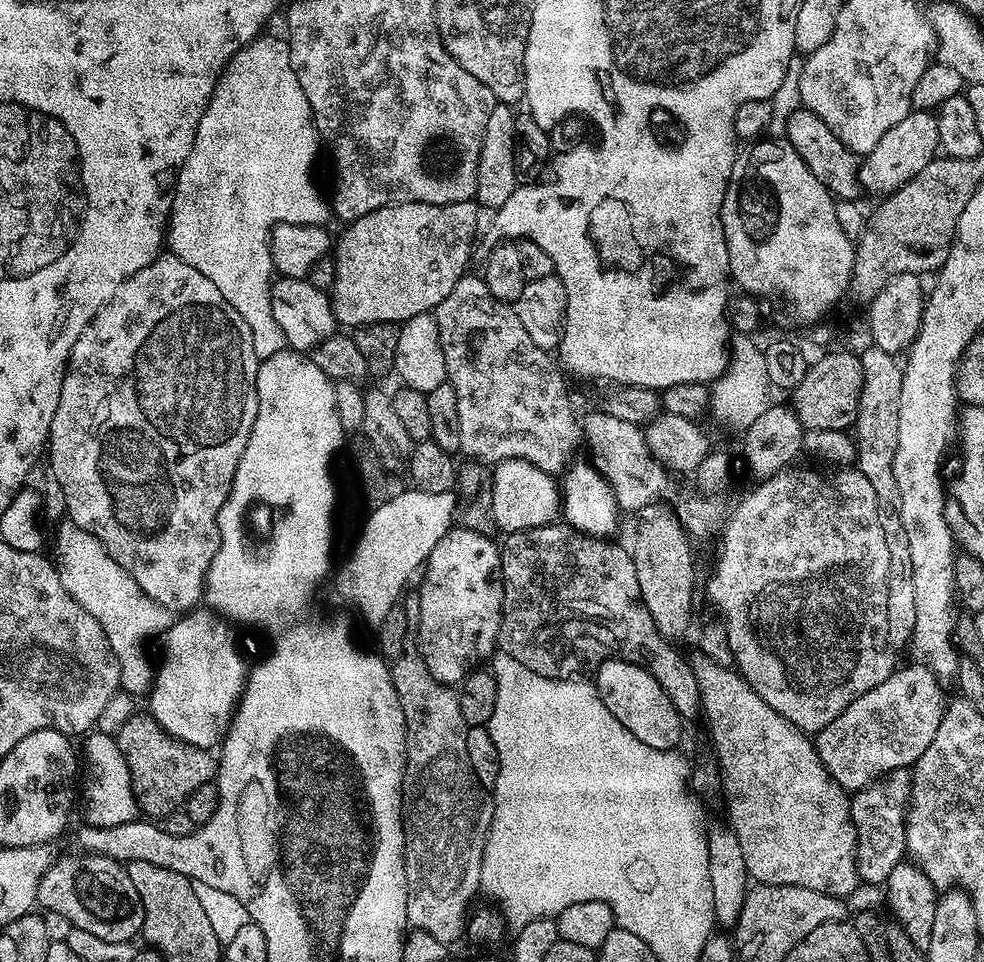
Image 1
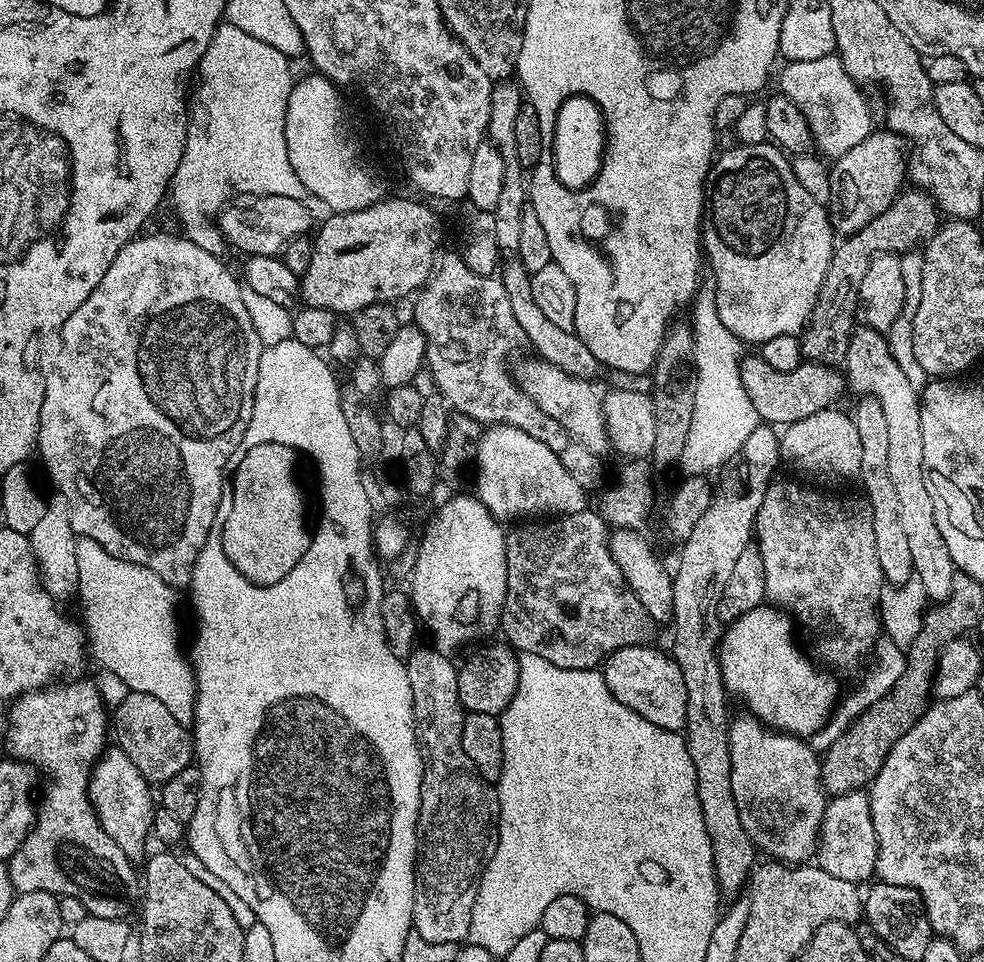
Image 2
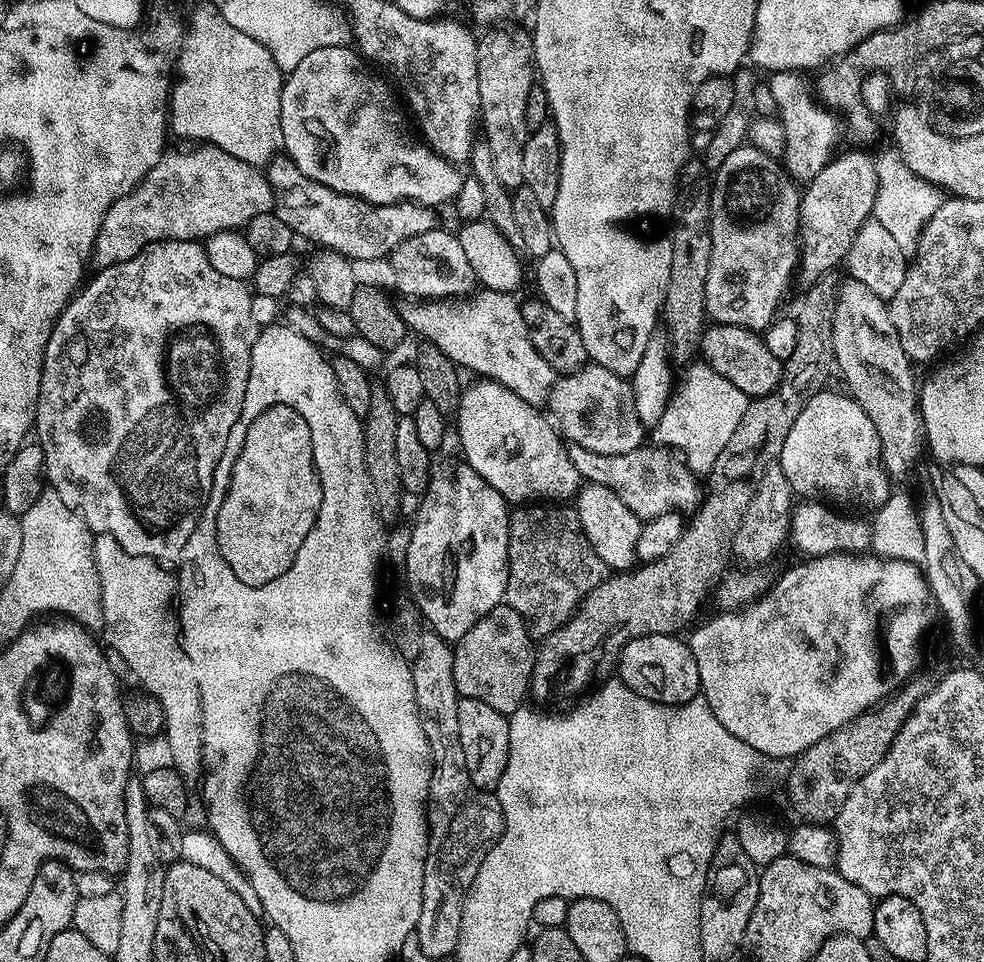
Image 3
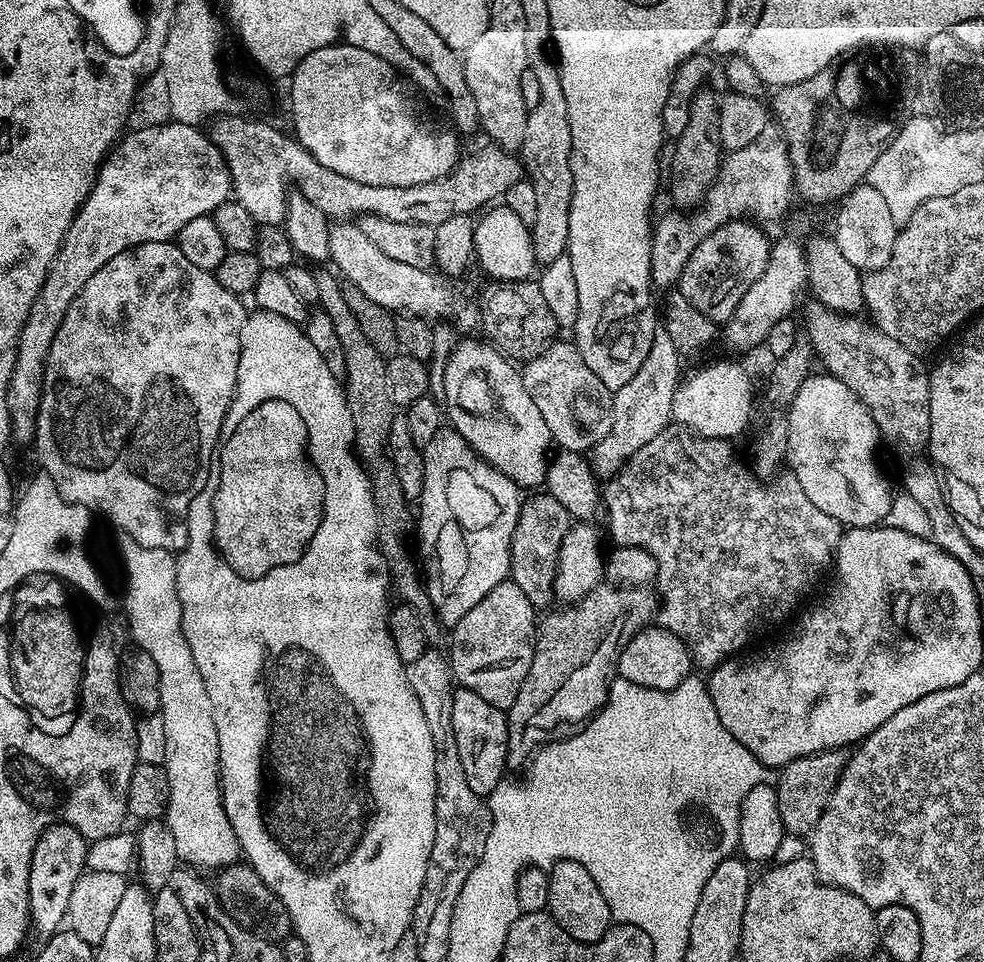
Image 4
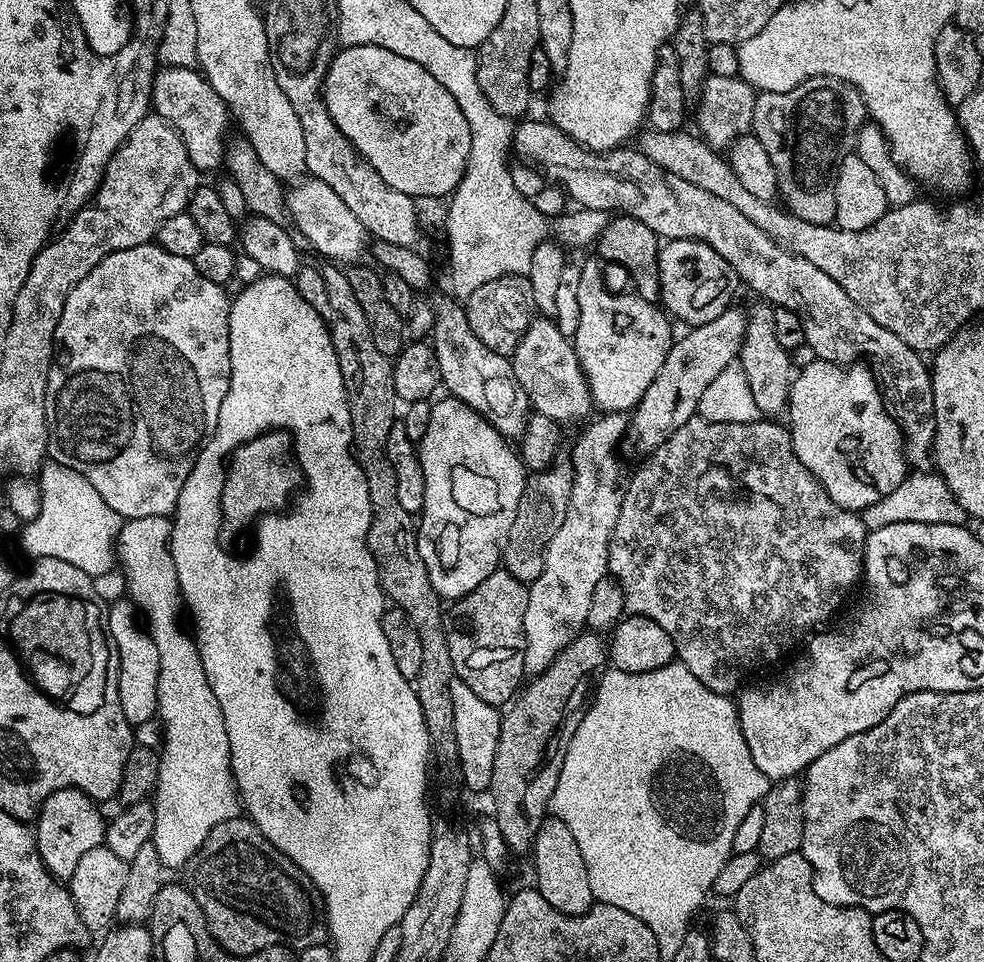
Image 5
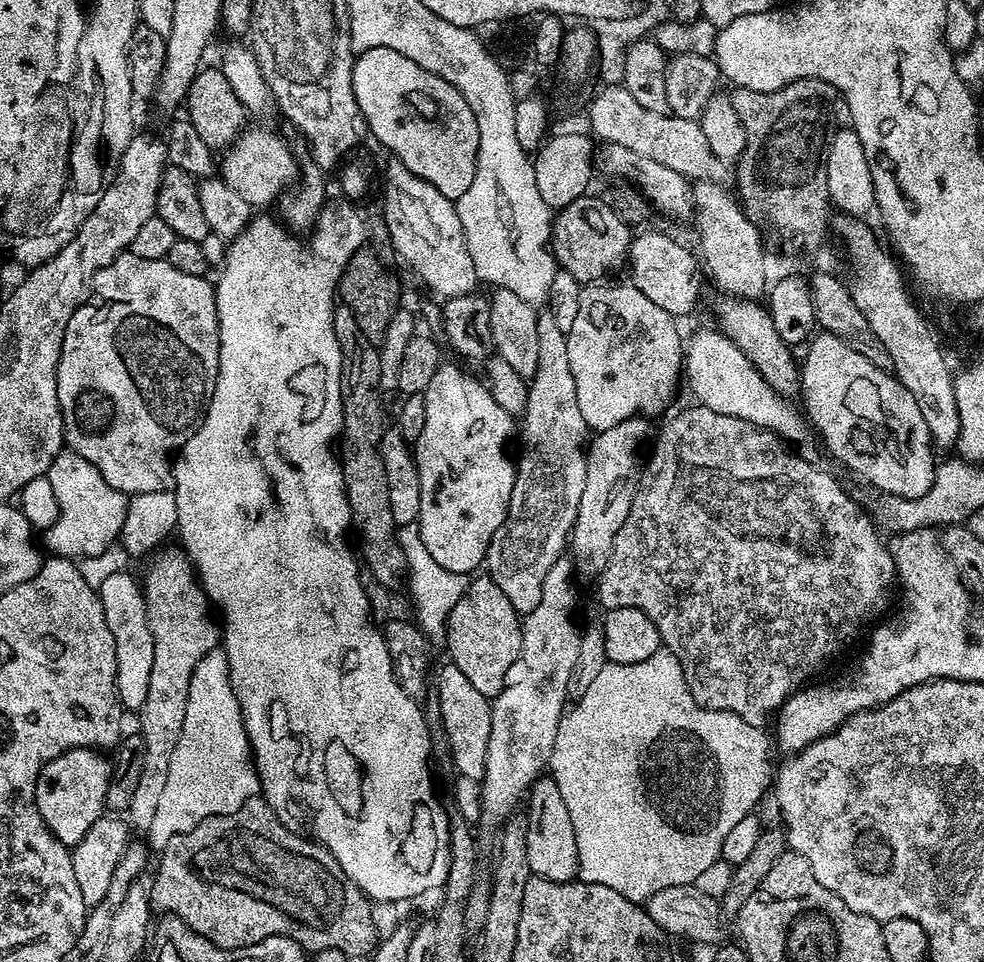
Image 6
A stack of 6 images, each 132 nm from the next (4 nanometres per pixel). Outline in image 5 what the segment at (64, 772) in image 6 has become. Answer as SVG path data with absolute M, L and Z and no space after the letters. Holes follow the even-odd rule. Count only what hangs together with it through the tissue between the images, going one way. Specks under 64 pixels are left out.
M63 788L44 799L36 818L36 845L46 870L55 880L72 879L79 860L89 850L101 847L106 840L106 816L99 812L97 801L77 788Z

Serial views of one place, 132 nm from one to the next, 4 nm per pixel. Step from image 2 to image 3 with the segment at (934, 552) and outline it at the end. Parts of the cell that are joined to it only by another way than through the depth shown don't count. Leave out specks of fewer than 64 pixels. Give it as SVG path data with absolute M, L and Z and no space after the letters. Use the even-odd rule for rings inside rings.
M848 278L841 283L836 295L834 306L834 318L832 322L832 359L835 371L840 372L844 379L843 387L847 395L856 400L858 406L866 412L866 418L874 424L874 430L878 430L880 439L880 459L884 461L884 468L888 471L893 481L904 480L912 472L916 459L926 448L924 434L924 419L920 417L920 405L918 403L918 376L912 373L913 361L902 350L902 342L898 342L898 330L894 330L894 322L890 322L888 305L880 300L862 282Z

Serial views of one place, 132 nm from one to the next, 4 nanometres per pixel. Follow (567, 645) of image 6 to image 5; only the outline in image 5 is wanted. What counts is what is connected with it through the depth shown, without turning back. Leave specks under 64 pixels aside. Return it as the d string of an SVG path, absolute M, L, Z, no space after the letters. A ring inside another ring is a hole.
M604 412L598 416L572 448L570 506L566 506L566 518L546 546L542 574L528 584L524 671L529 677L545 672L561 650L585 631L594 586L609 575L608 547L624 501L620 456L616 451L629 435L630 420L622 412Z

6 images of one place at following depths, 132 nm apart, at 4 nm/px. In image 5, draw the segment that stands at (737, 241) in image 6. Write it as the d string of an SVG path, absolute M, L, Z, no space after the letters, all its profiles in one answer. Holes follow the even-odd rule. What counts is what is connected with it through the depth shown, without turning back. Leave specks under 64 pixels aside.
M758 302L748 312L747 332L744 335L743 346L740 347L738 357L739 367L746 374L751 393L763 415L778 416L787 409L787 402L791 383L794 379L794 367L790 360L791 353L779 342L775 336L775 309L766 302Z

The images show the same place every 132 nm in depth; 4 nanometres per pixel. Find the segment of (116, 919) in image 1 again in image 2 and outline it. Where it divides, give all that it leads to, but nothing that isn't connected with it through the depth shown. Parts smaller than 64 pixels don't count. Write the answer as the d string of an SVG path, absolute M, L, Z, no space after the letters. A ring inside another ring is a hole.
M72 678L67 682L53 682L46 688L37 688L34 692L26 692L24 695L17 696L15 700L11 701L9 708L12 709L8 712L8 737L4 740L5 746L8 747L7 755L14 760L23 760L25 764L31 766L33 769L39 770L39 768L41 768L48 781L44 784L44 793L42 793L41 796L39 793L36 819L32 822L31 832L29 832L28 837L22 842L22 846L18 846L18 850L6 863L8 873L10 874L10 882L17 893L50 892L57 898L61 896L79 896L86 906L88 915L97 916L98 918L118 918L119 920L123 920L131 917L132 907L134 907L134 912L138 901L141 899L142 880L138 875L137 869L136 872L132 869L135 868L133 861L128 860L126 854L122 854L122 849L118 847L118 842L114 842L114 838L110 838L110 834L106 834L106 830L102 828L102 822L98 822L96 811L88 797L88 783L90 782L92 768L104 753L106 747L106 741L104 741L104 739L109 739L110 736L110 716L106 711L101 689L96 689L88 680L80 679L84 678Z

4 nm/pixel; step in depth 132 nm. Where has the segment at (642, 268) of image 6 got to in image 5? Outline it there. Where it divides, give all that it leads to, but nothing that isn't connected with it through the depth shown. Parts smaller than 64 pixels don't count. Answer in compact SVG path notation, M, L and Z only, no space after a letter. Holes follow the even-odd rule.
M669 240L661 243L660 300L669 317L685 320L685 325L695 326L714 322L733 303L738 277L736 272L709 244L700 240ZM665 304L665 305L664 305ZM668 307L668 308L667 308Z

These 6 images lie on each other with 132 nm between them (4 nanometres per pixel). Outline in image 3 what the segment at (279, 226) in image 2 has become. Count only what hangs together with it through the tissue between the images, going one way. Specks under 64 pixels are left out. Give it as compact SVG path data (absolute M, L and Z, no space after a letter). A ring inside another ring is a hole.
M196 146L193 152L165 151L144 181L132 191L118 198L106 210L106 218L96 235L91 263L97 269L109 268L118 262L134 258L147 244L160 240L194 240L203 242L216 232L242 230L254 218L269 215L274 208L272 187L267 175L257 165L247 164L211 146Z

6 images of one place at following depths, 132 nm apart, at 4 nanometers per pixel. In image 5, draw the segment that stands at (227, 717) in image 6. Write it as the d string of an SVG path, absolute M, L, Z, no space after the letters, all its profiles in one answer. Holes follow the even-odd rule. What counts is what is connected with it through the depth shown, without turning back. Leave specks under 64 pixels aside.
M155 516L154 518L134 518L133 520L124 520L120 525L120 532L116 536L116 546L114 549L115 559L118 561L118 568L124 571L124 580L128 583L127 595L133 604L142 613L146 621L146 631L151 636L154 646L158 650L158 720L163 727L162 751L160 752L160 773L154 793L154 834L150 843L158 850L158 858L162 858L165 869L172 868L183 869L188 861L195 856L196 851L202 846L202 842L222 822L234 818L241 811L242 805L240 797L236 791L236 780L232 777L232 763L230 762L230 742L226 738L226 722L222 718L222 710L218 706L218 698L214 698L214 690L210 690L210 682L206 678L206 670L202 670L200 661L200 652L196 648L196 641L191 635L180 632L180 608L182 612L182 597L180 594L180 580L176 577L176 563L172 560L172 549L170 541L172 539L172 521L166 516Z

